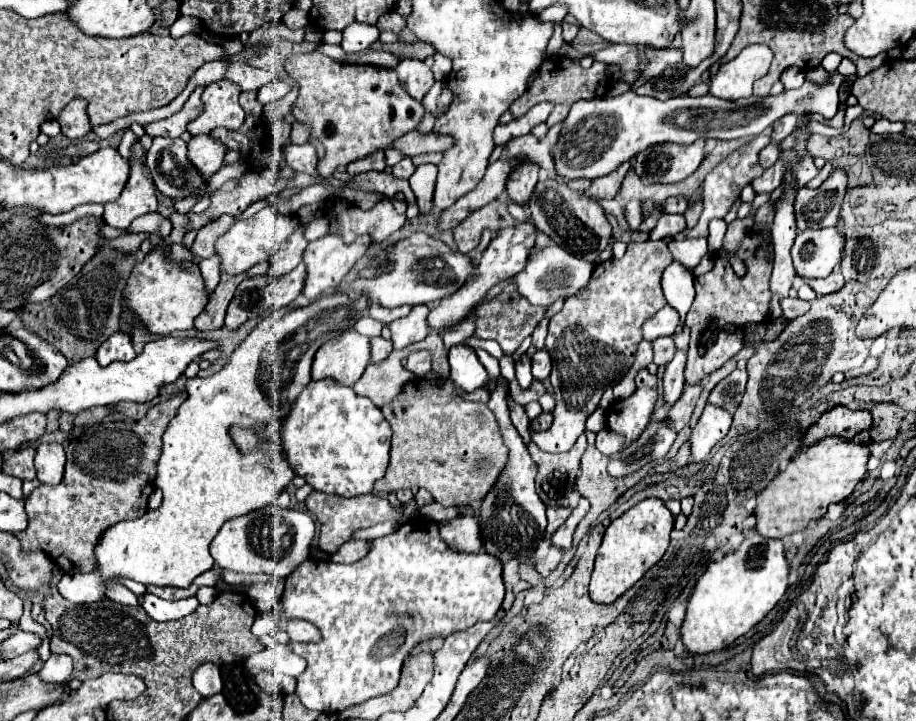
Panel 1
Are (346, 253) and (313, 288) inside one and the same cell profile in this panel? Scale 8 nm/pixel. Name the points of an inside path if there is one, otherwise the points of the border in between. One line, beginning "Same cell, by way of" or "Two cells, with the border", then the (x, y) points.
Same cell, by way of (328, 271)

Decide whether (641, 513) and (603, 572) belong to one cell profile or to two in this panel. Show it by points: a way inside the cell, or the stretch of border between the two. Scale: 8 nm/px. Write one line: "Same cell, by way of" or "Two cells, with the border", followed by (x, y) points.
Same cell, by way of (629, 545)

